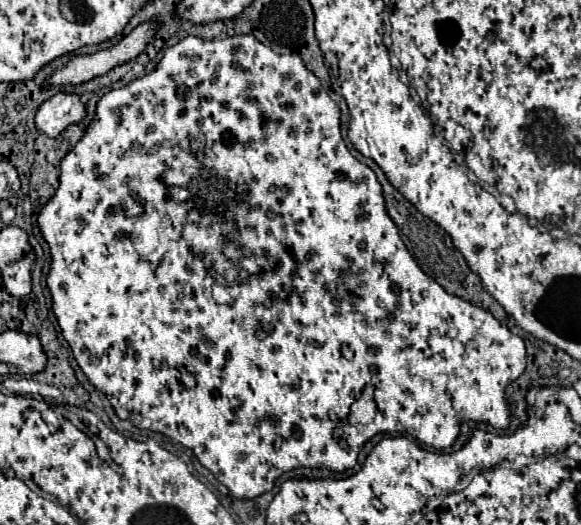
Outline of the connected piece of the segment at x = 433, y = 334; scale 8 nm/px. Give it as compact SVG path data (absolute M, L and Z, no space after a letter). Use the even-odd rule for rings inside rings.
M252 35L214 41L184 37L164 53L164 59L152 73L106 93L98 101L96 117L84 137L62 159L60 185L40 211L38 225L52 251L52 267L48 273L52 309L88 381L108 395L120 419L130 419L132 413L138 413L142 415L144 429L162 433L190 447L198 461L210 469L234 497L258 497L270 491L282 473L296 467L350 469L356 465L362 445L382 431L410 433L434 449L446 449L458 435L460 419L468 417L468 421L490 423L498 429L510 423L504 389L524 371L524 341L502 327L488 311L448 295L418 267L386 213L382 187L374 171L354 159L346 149L340 135L340 109L326 89L304 67L298 55L278 55ZM234 275L236 303L232 307L216 305L212 285L218 277L230 279ZM180 369L186 369L196 379L194 389L182 385ZM364 383L374 385L378 415L368 425L348 425L348 409L360 395Z

